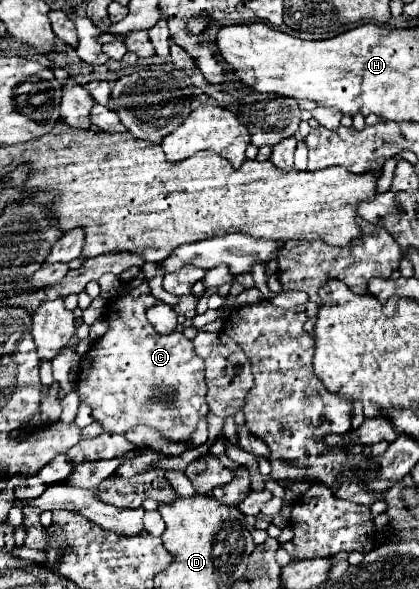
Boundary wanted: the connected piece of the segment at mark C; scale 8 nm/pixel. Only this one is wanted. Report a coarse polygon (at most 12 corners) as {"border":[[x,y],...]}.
{"border":[[142,280],[106,308],[76,392],[106,432],[186,442],[204,362]]}

